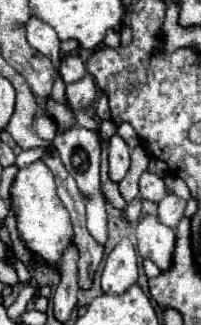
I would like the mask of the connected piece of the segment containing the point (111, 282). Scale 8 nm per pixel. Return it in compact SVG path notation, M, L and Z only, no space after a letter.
M125 237L107 257L101 275L101 289L107 295L121 295L135 283L137 283L137 253L131 239Z

